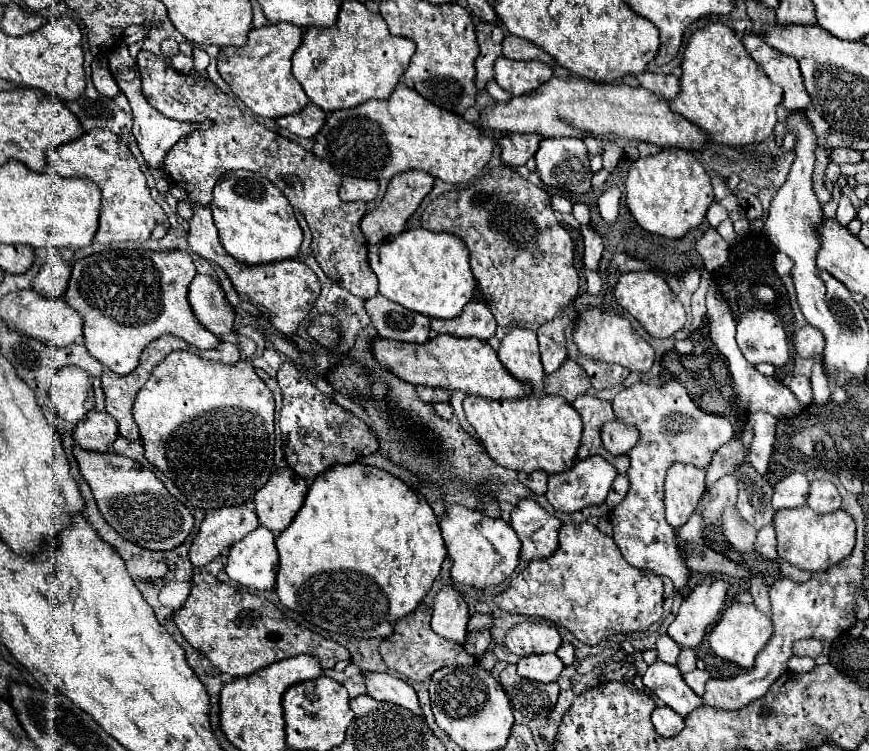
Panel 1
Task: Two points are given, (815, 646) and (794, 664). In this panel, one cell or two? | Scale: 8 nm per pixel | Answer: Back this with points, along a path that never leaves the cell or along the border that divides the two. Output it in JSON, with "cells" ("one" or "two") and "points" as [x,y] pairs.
{"cells":"two","points":[[792,655],[815,659]]}

